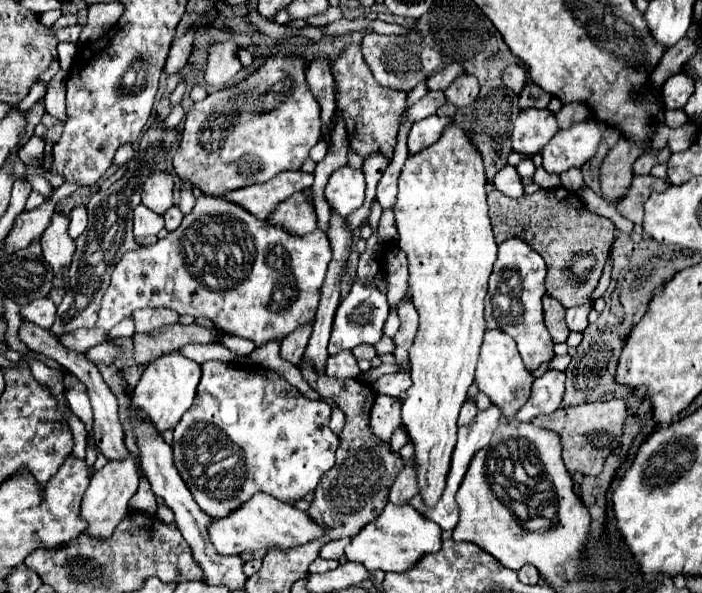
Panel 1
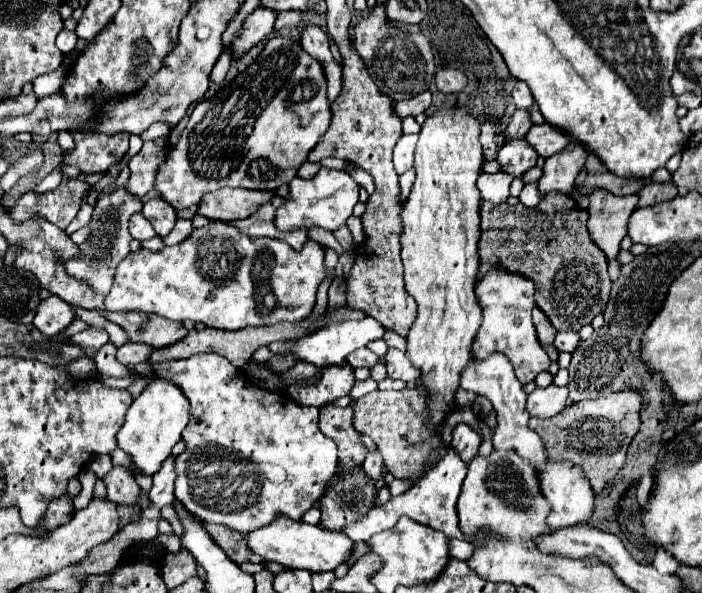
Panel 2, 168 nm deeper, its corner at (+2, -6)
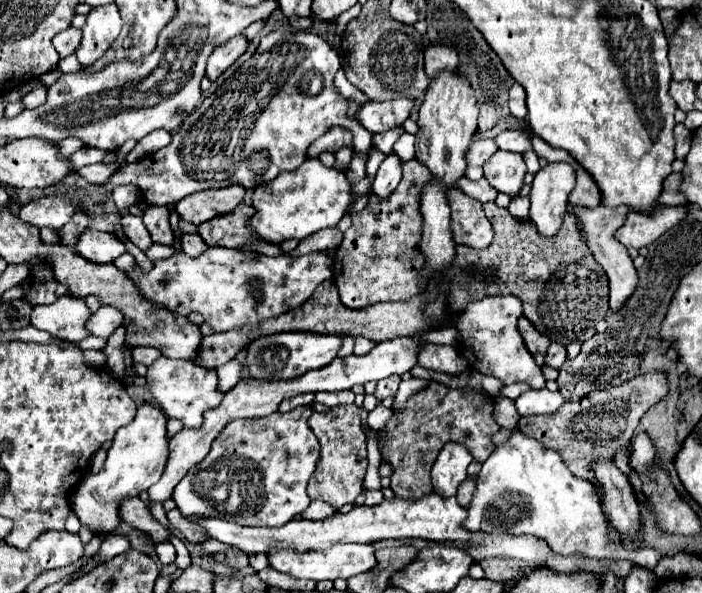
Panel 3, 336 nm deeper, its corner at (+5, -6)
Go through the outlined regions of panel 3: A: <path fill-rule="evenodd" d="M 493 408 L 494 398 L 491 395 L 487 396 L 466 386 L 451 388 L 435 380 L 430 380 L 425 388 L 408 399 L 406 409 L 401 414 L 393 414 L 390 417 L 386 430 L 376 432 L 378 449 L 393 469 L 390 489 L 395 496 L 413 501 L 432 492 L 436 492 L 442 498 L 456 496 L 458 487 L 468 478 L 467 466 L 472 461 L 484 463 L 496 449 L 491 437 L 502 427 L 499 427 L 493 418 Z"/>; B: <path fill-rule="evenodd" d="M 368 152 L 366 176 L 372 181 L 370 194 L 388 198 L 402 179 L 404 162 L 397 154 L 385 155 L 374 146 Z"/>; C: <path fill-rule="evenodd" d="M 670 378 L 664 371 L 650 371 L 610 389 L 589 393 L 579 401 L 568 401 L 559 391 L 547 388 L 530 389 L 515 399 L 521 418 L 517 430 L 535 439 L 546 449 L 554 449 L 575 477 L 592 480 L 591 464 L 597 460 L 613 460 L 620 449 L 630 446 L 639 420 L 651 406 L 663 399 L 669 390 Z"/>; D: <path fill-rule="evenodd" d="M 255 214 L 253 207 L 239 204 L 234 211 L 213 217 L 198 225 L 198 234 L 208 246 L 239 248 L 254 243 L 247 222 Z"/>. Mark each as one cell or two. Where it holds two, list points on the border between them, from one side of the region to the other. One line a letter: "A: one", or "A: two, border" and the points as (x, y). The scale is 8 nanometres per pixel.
A: two, border (473, 460), (460, 442), (448, 442), (440, 450), (430, 468), (432, 491)
B: two, border (386, 155), (379, 164), (372, 183)
C: two, border (566, 402), (547, 414), (521, 416)
D: one

